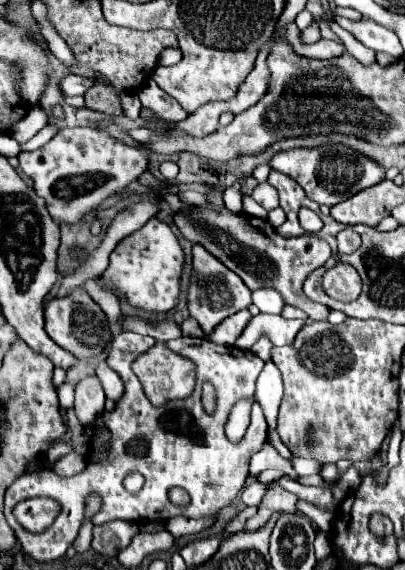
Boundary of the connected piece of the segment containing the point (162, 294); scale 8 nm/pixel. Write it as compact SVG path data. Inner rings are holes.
M152 218L138 232L126 236L110 254L110 264L98 278L98 284L112 292L116 298L124 298L130 306L148 314L166 314L178 304L180 280L184 268L184 250L178 244L178 236L166 222Z

